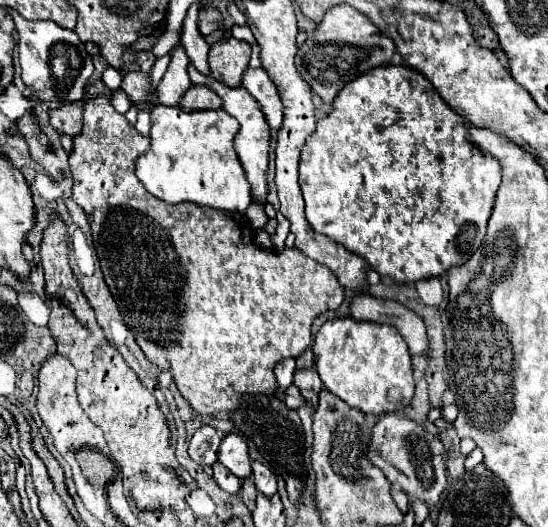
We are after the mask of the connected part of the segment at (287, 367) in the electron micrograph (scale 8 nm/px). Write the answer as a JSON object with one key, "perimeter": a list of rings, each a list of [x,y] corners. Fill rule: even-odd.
{"perimeter":[[[286,358],[286,360],[280,360],[274,368],[274,376],[276,376],[276,382],[278,382],[278,388],[280,390],[286,390],[290,384],[292,384],[292,376],[296,372],[296,366],[294,366],[294,358]]]}

